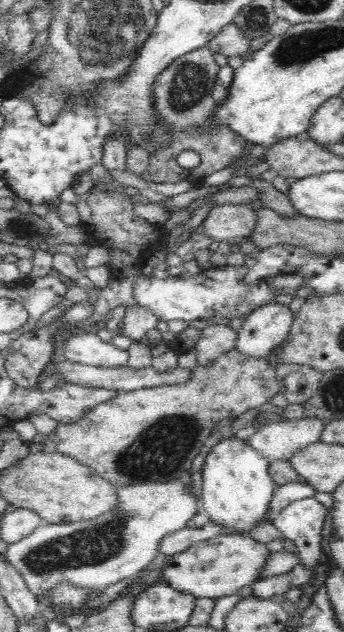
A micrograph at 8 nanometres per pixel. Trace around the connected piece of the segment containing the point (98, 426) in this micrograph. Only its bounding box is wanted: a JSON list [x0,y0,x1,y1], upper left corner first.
[27,349,278,489]

